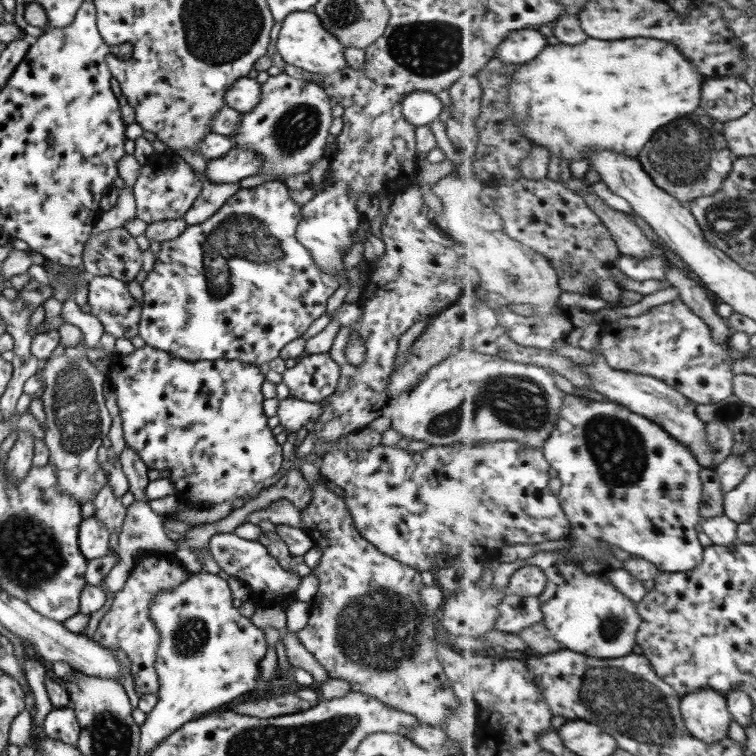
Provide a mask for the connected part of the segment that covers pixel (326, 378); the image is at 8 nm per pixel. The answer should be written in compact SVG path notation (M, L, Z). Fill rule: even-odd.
M330 352L301 356L293 368L285 370L282 382L288 386L290 396L319 403L335 393L340 369Z

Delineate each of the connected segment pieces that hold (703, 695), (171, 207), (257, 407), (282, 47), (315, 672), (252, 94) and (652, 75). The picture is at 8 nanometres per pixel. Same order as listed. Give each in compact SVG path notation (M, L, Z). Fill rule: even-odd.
M716 689L696 690L682 699L687 727L710 744L728 739L734 716L728 696Z
M167 151L157 162L142 167L132 192L136 203L136 219L148 224L166 219L183 217L202 190L202 182L194 175L193 168L177 153Z
M145 345L142 348L135 349L128 355L116 357L110 368L107 376L111 381L113 391L116 393L120 418L122 418L125 446L136 451L136 454L148 466L148 469L155 469L160 471L160 473L168 473L168 478L172 482L184 480L184 484L188 485L188 489L183 493L175 495L178 497L180 503L190 506L190 504L200 504L201 502L201 507L210 508L214 504L222 504L232 500L240 502L240 499L258 495L264 489L264 482L280 471L283 462L283 448L282 445L276 442L276 437L272 434L270 427L268 427L268 417L262 411L262 402L265 398L262 396L261 388L262 383L265 381L265 376L258 366L238 360L226 359L192 362L176 358L169 355L169 352Z
M292 12L284 18L278 36L277 50L284 62L297 66L309 73L322 73L334 75L343 72L344 67L349 67L344 58L344 48L330 32L327 32L314 12Z
M287 627L285 630L286 631L280 636L280 639L283 640L284 646L286 646L286 656L289 664L296 669L302 668L302 670L310 672L316 683L328 680L330 678L329 670L326 670L326 668L314 658L314 655L308 652L303 644L300 644L296 636L297 633L292 633Z
M250 77L236 79L224 93L226 105L241 114L256 108L260 104L260 99L261 84Z
M590 38L576 46L548 46L536 60L521 65L520 72L516 72L516 82L511 84L511 104L516 108L516 117L523 126L523 132L536 145L546 146L551 156L559 156L570 164L588 159L591 156L588 152L590 148L640 156L660 128L703 108L702 86L708 78L678 45L666 40Z

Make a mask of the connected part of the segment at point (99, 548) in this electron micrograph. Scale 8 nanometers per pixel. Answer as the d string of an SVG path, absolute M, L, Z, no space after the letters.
M92 516L80 524L78 532L79 549L86 560L102 558L110 554L108 542L110 542L110 531Z

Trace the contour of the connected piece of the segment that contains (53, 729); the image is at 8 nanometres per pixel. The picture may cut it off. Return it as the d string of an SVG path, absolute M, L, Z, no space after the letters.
M72 706L53 709L43 721L42 736L64 744L76 745L80 737L80 725Z

